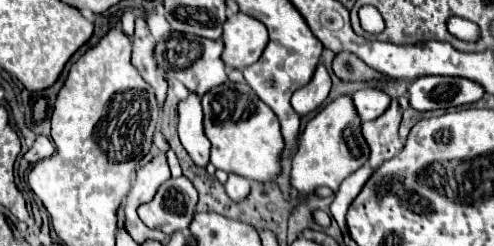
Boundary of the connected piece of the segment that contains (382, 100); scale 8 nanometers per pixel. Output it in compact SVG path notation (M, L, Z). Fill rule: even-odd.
M362 89L352 95L352 103L362 121L372 121L388 109L390 97L378 89Z

